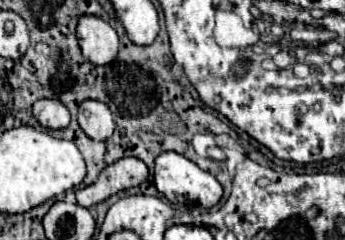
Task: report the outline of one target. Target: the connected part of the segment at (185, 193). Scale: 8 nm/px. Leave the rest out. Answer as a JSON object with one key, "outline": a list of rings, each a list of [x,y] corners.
{"outline":[[[168,151],[156,157],[156,167],[154,167],[154,185],[156,189],[173,204],[194,203],[198,207],[214,207],[220,197],[222,197],[222,185],[216,181],[214,175],[208,171],[202,171],[196,163],[188,161],[184,155]]]}

